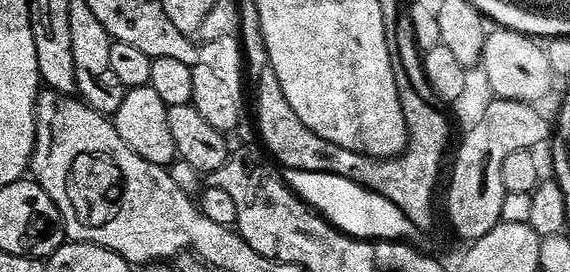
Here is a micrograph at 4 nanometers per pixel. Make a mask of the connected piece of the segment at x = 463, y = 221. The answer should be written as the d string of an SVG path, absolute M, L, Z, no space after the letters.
M497 97L489 101L482 115L465 133L456 151L448 183L448 219L466 243L474 242L501 222L501 202L506 196L500 174L504 157L508 157L508 153L537 148L537 143L545 144L552 135L551 120L549 123L537 111L537 106Z

